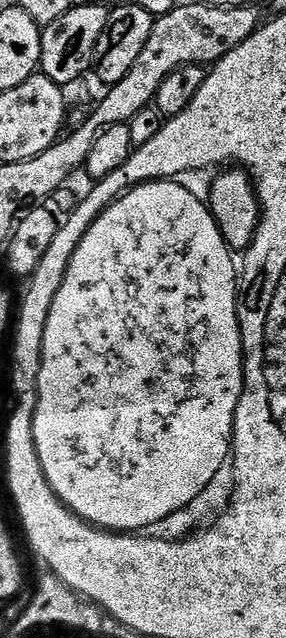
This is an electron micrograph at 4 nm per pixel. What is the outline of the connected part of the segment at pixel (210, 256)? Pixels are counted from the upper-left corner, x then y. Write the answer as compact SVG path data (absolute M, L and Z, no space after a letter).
M142 183L133 187L131 191L124 192L119 199L115 199L109 207L90 225L90 233L82 237L78 249L74 249L74 257L70 257L70 269L66 269L66 281L62 281L62 289L58 289L58 297L54 297L54 305L50 309L50 317L46 321L46 333L44 334L44 344L42 345L42 369L38 377L36 386L36 412L34 413L34 445L38 449L38 461L42 461L42 469L46 473L46 481L54 489L54 493L59 497L61 504L65 508L76 507L77 511L86 515L96 522L105 523L111 531L116 531L120 527L135 527L143 523L152 522L166 515L172 510L183 506L190 506L197 502L196 498L211 485L216 479L216 474L220 470L225 470L230 459L232 449L232 430L236 424L236 410L238 401L245 394L244 389L244 350L242 349L242 337L238 329L238 313L236 312L236 288L238 286L238 275L235 270L228 271L228 256L230 250L227 241L223 239L218 225L213 225L209 219L207 211L200 207L200 203L187 191L182 191L179 187L173 186L151 186L145 187Z

